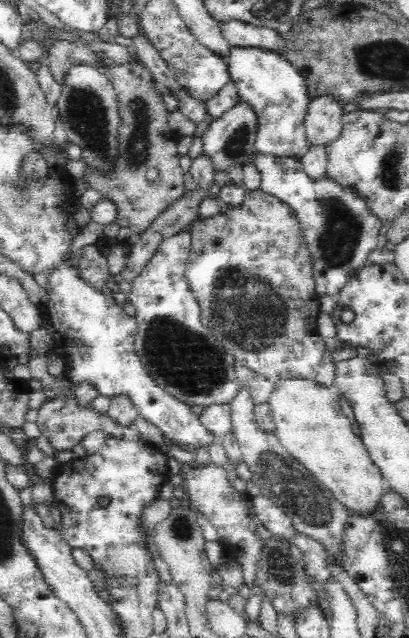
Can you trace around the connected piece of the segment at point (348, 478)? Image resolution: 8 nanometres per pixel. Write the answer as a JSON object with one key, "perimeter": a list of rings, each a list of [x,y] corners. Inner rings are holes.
{"perimeter":[[[299,377],[284,378],[272,386],[267,404],[275,422],[273,434],[289,454],[317,476],[350,512],[375,508],[385,488],[380,470],[371,460],[363,441],[353,433],[334,389]]]}

